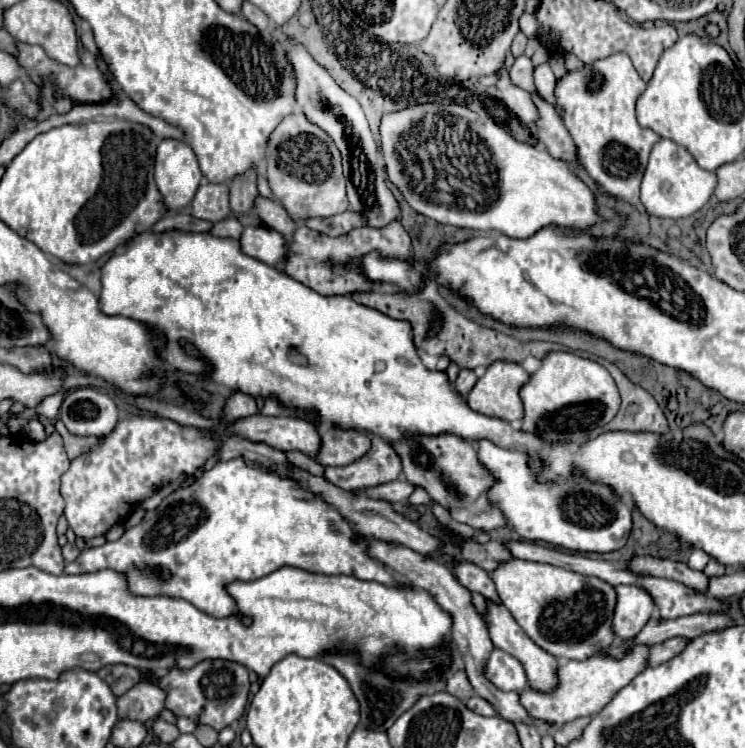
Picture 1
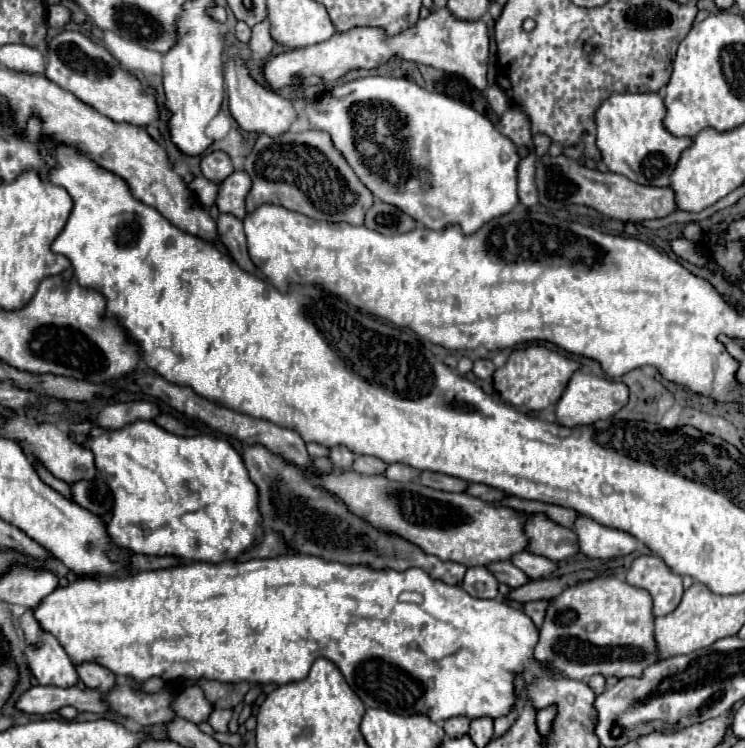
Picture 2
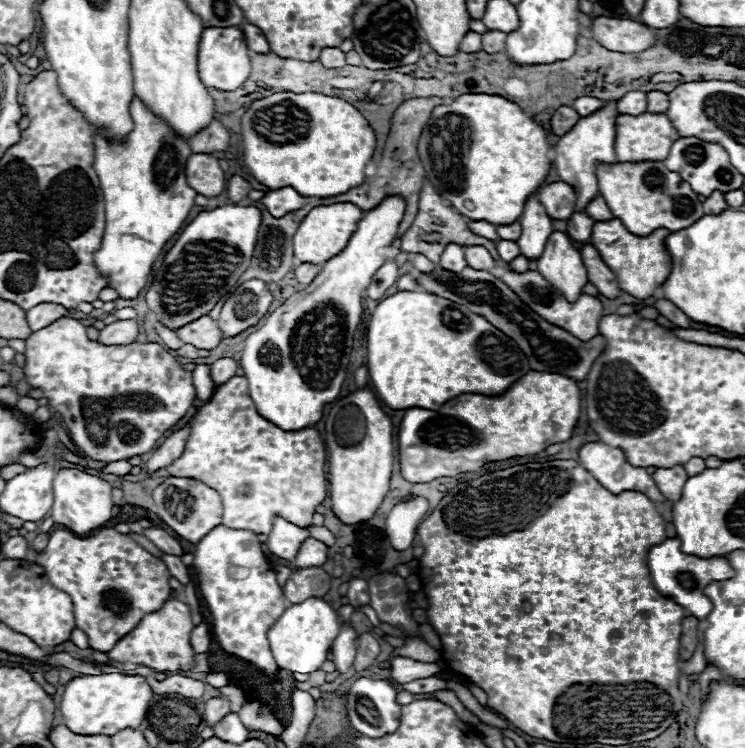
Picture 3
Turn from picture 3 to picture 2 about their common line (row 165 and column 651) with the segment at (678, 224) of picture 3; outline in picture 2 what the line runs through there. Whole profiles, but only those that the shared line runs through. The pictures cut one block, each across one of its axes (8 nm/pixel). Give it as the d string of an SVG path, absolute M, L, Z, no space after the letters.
M604 576L570 584L548 602L550 604L544 616L544 624L540 628L540 640L534 648L534 660L542 664L550 674L566 676L572 680L588 680L594 674L602 674L604 678L626 678L642 674L646 666L656 662L652 598L646 590L634 588L618 576Z

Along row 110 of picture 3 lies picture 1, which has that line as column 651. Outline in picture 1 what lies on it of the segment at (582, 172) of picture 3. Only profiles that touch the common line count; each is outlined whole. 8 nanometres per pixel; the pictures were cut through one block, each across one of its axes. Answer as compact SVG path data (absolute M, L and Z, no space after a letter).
M618 586L618 604L614 612L614 632L618 638L628 640L634 638L646 622L652 618L652 610L656 610L656 604L652 596L640 588L640 586Z

